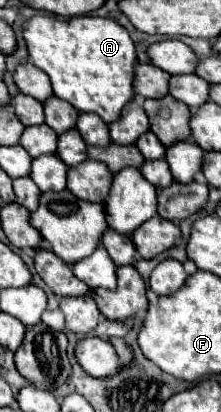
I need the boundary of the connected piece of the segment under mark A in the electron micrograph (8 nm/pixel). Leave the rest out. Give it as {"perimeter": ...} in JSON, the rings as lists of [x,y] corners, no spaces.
{"perimeter":[[[32,16],[24,22],[22,36],[34,66],[44,70],[52,82],[54,96],[70,102],[78,112],[94,112],[106,124],[118,118],[122,106],[134,98],[132,72],[136,48],[126,28],[112,18]]]}

